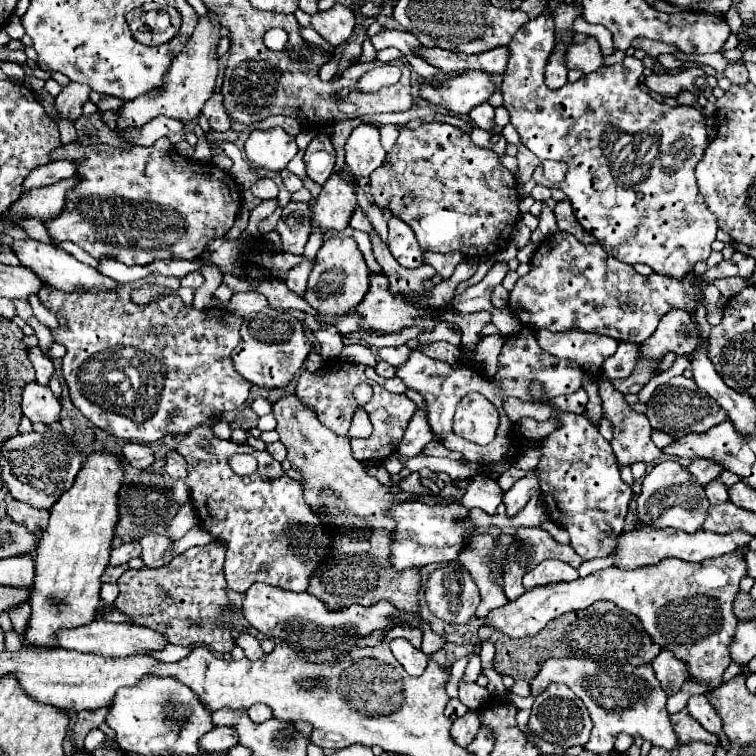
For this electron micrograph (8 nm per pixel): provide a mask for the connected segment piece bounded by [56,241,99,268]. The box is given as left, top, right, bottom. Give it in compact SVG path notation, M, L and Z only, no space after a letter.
M65 241L60 244L56 244L56 246L72 254L78 261L88 264L89 266L92 266L93 268L96 268L96 266L98 265L99 259L92 258L92 256L90 256L86 251L80 248L80 246L72 242Z

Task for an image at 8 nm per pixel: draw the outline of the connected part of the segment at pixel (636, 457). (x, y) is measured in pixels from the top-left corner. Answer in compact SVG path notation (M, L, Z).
M606 378L600 382L600 396L602 396L602 414L614 426L614 438L612 438L610 444L614 448L616 458L618 458L618 464L632 464L632 462L646 462L646 464L650 464L650 462L656 462L662 456L662 450L650 438L652 426L650 426L648 418L644 414L632 412L628 408L628 404L624 402L624 394L620 394L610 384L610 380L606 380Z

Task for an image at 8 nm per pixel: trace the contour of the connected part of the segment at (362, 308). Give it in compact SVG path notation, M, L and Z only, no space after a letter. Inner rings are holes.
M374 274L370 278L370 290L356 308L358 314L364 316L362 326L366 330L374 332L398 332L406 326L420 326L424 330L432 330L436 324L436 318L432 318L426 308L418 310L414 304L410 304L408 296L394 296L388 290L388 280L384 274ZM416 316L422 316L424 320L416 322Z

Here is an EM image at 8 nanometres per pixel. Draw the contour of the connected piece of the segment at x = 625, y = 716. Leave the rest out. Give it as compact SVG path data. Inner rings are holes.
M552 658L544 662L542 670L532 680L530 688L536 692L544 692L544 688L550 682L568 684L572 692L586 704L594 722L592 736L586 742L586 750L594 754L610 752L614 748L616 736L622 732L634 738L642 736L646 742L662 746L666 750L674 750L682 744L674 734L674 726L666 710L666 694L660 682L656 680L652 666L604 666L594 660L582 658Z

